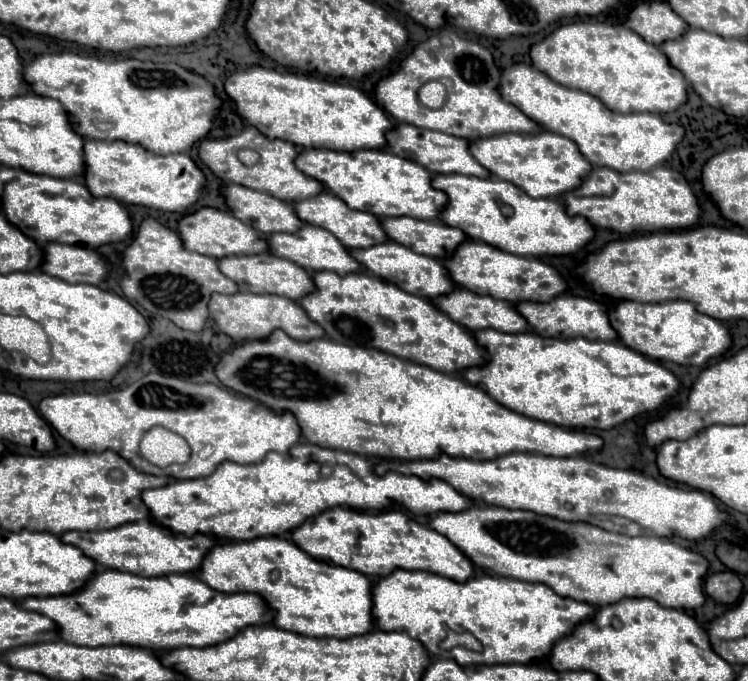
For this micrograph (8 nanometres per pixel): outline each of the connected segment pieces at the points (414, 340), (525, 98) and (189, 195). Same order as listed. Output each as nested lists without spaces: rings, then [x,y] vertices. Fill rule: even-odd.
[[[320,270],[314,272],[314,286],[316,290],[298,300],[298,304],[334,342],[378,348],[382,352],[390,352],[392,356],[402,356],[404,360],[438,368],[446,374],[484,362],[482,348],[476,344],[470,330],[450,320],[444,312],[434,308],[430,300],[402,292],[398,286],[366,272],[350,272],[340,276],[336,272]]]
[[[512,64],[510,68],[504,68],[498,92],[504,102],[514,104],[542,128],[576,142],[580,154],[592,166],[606,166],[614,168],[616,172],[646,172],[658,164],[664,164],[672,156],[678,140],[682,140],[682,126],[666,124],[658,114],[650,112],[614,112],[588,92],[566,88],[538,72],[534,66]]]
[[[84,142],[84,184],[92,196],[112,196],[124,204],[136,204],[166,212],[184,212],[204,188],[204,174],[188,154],[156,156],[138,144],[128,142]]]

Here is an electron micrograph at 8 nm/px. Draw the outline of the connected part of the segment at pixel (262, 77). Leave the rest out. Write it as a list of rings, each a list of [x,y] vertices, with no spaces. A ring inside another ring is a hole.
[[[252,66],[228,74],[224,78],[224,90],[230,96],[230,100],[234,100],[236,112],[246,124],[258,128],[266,138],[280,138],[302,148],[330,148],[342,152],[352,152],[358,148],[384,148],[386,146],[384,132],[394,126],[392,118],[363,91],[312,75]]]

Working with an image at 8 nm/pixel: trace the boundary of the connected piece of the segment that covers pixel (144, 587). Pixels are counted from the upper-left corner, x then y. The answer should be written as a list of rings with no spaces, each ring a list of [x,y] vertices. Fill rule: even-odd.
[[[110,568],[98,570],[88,584],[72,594],[26,598],[22,608],[50,616],[66,642],[82,646],[126,644],[154,652],[220,644],[246,626],[272,620],[272,612],[258,594],[220,594],[192,574],[142,578]]]

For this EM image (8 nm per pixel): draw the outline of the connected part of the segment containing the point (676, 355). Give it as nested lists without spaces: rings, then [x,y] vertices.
[[[622,300],[608,310],[612,328],[618,332],[618,338],[628,348],[654,358],[668,360],[682,366],[704,366],[712,356],[720,356],[732,344],[726,326],[720,320],[714,320],[696,310],[692,302],[672,300],[660,304],[640,304]]]

